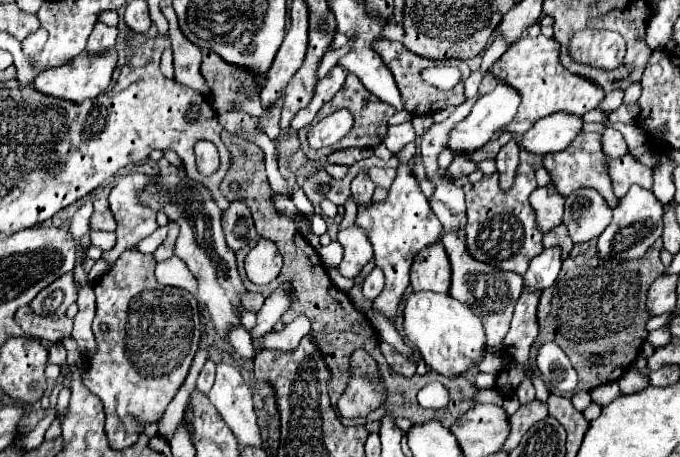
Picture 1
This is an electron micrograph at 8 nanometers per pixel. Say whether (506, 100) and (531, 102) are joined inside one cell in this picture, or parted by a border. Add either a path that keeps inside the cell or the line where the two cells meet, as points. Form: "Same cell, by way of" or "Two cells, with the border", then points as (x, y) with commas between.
Two cells, with the border (493, 139), (493, 135), (498, 130), (501, 130), (501, 127), (508, 125), (514, 119), (521, 102), (520, 95), (517, 95), (516, 90), (497, 81)

